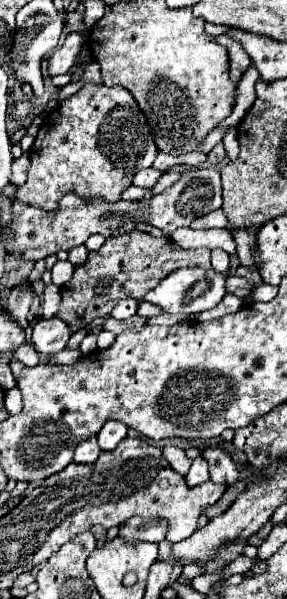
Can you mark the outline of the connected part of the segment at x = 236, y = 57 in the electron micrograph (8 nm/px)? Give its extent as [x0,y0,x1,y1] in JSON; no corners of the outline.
[216,35,250,83]

